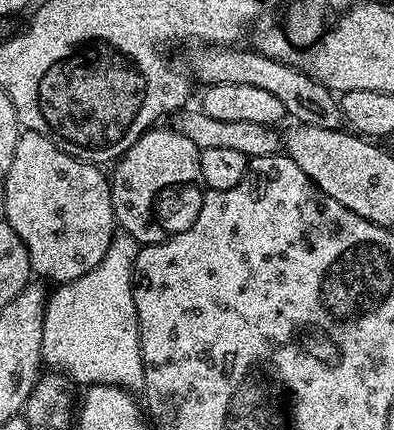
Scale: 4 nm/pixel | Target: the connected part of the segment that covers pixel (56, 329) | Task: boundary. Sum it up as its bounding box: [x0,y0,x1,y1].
[44,233,143,390]

